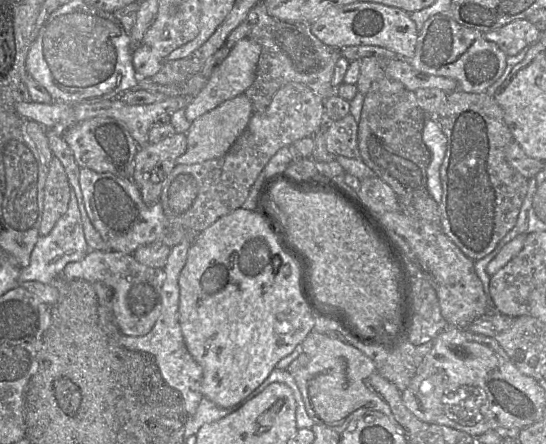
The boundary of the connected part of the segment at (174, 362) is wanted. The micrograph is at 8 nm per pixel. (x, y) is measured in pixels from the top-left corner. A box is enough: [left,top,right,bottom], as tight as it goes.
[120,241,203,417]

